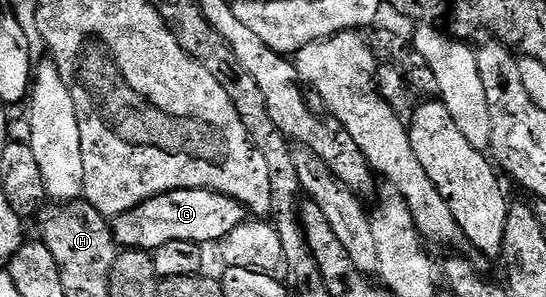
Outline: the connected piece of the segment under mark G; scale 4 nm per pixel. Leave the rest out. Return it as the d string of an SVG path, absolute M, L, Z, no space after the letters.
M168 190L166 194L155 194L135 208L123 212L119 217L112 219L111 225L113 238L118 247L151 252L155 248L159 248L159 244L167 244L170 240L187 240L198 244L203 242L220 243L221 239L227 236L227 232L231 232L245 221L247 221L245 207L225 194L214 190Z

